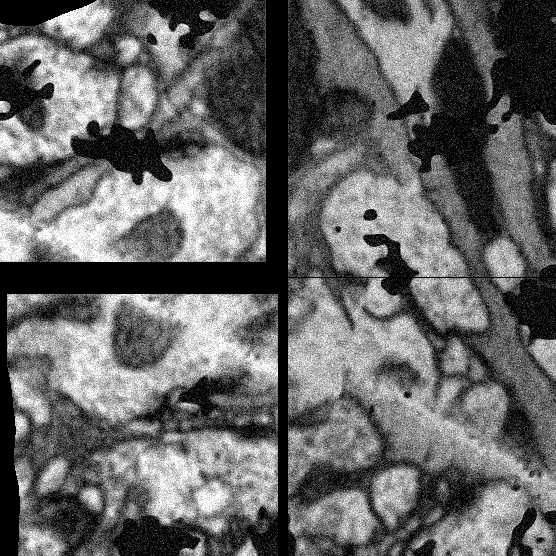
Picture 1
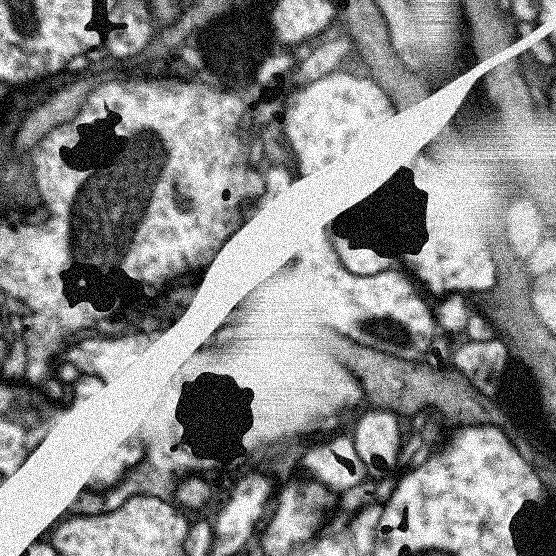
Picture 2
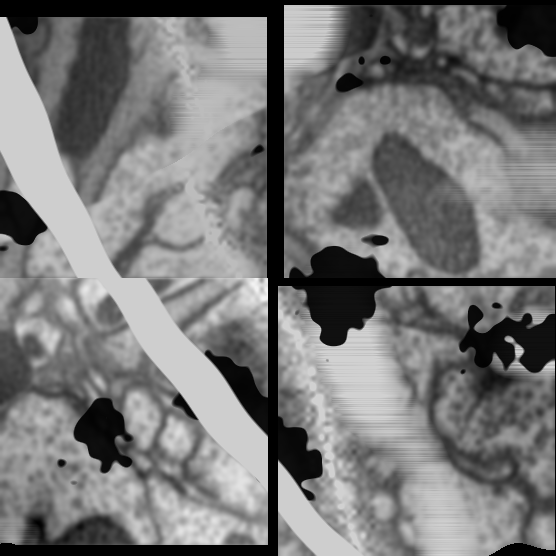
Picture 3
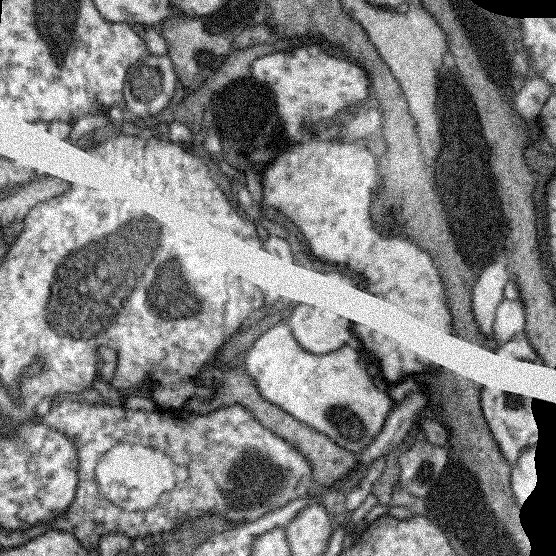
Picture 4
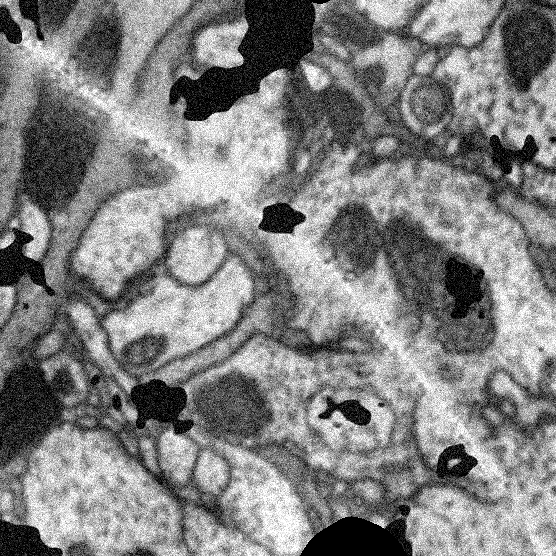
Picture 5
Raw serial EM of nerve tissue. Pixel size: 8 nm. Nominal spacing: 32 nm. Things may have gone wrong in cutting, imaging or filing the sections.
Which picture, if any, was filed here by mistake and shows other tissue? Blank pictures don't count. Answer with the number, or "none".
none

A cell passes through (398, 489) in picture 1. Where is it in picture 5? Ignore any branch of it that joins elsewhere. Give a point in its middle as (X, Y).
(177, 453)

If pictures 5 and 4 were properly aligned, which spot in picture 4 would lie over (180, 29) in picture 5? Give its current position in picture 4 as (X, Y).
(383, 72)

